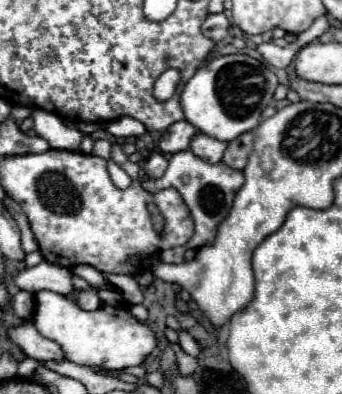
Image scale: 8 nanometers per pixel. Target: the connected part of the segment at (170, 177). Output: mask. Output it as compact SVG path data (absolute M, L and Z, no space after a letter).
M185 150L185 152L177 152L169 158L169 168L165 170L165 174L159 178L159 180L143 180L143 188L151 194L157 194L165 188L175 188L183 202L187 204L193 220L195 220L195 234L193 238L183 244L183 246L175 246L175 248L169 248L169 250L161 250L159 256L161 256L161 262L167 262L167 264L179 264L183 262L183 254L185 250L193 248L201 248L205 244L209 244L215 236L215 230L217 226L225 220L225 216L229 214L231 210L231 204L233 204L233 198L235 194L241 190L243 186L243 172L237 172L233 168L229 168L227 164L219 162L219 164L209 164L205 160L201 160L199 156L195 156L191 150Z

